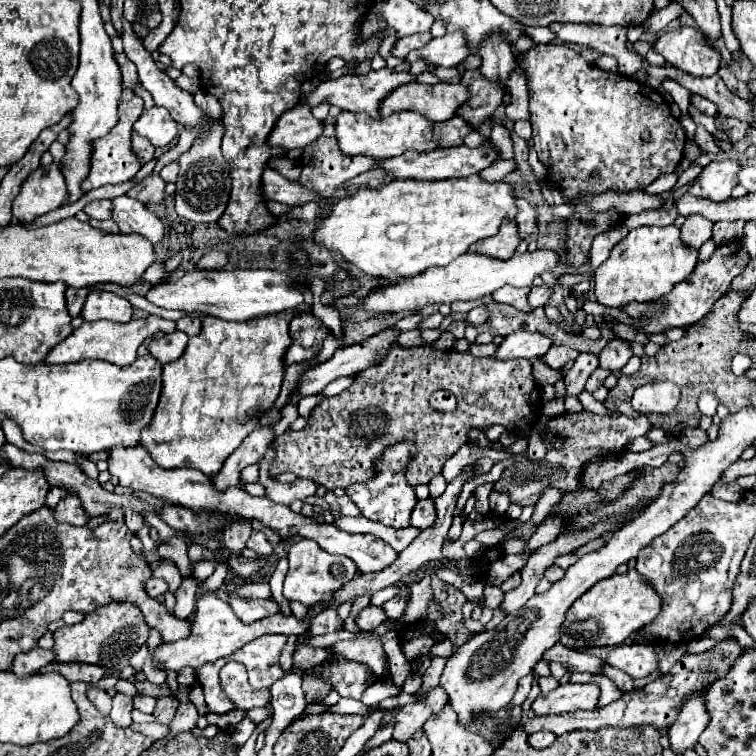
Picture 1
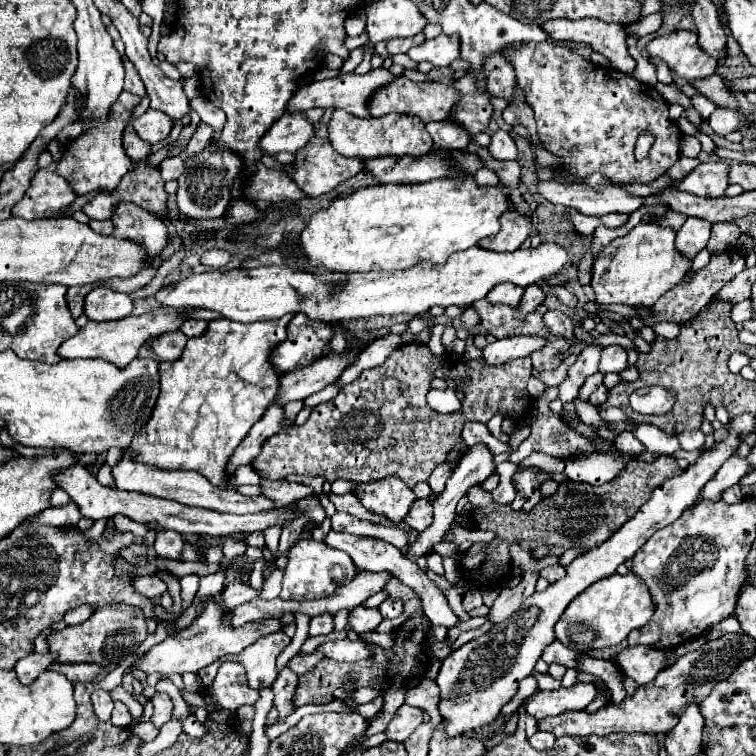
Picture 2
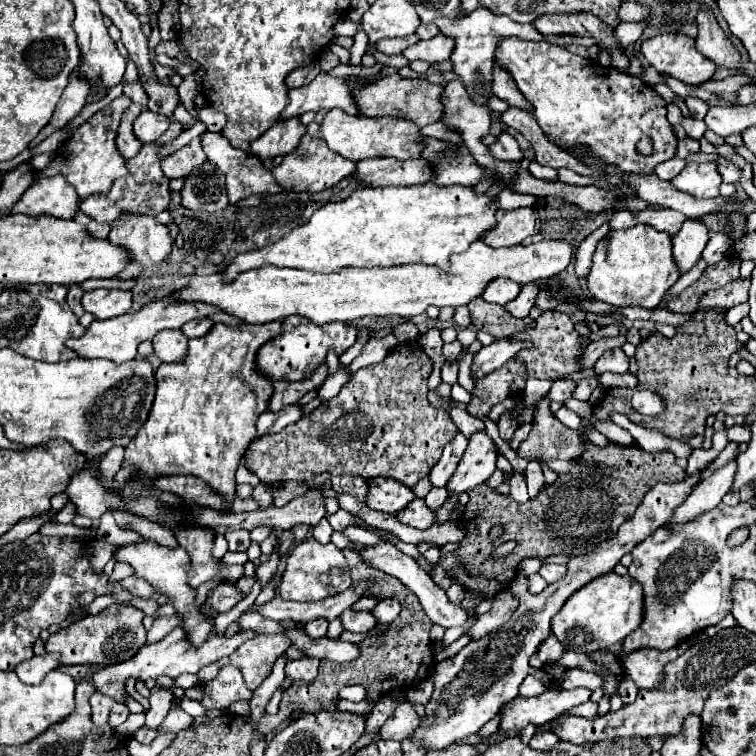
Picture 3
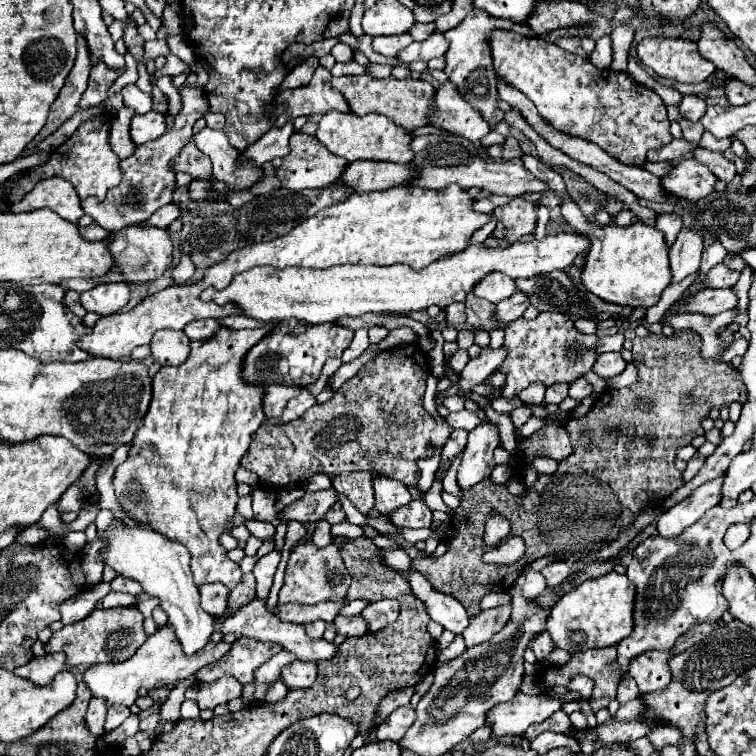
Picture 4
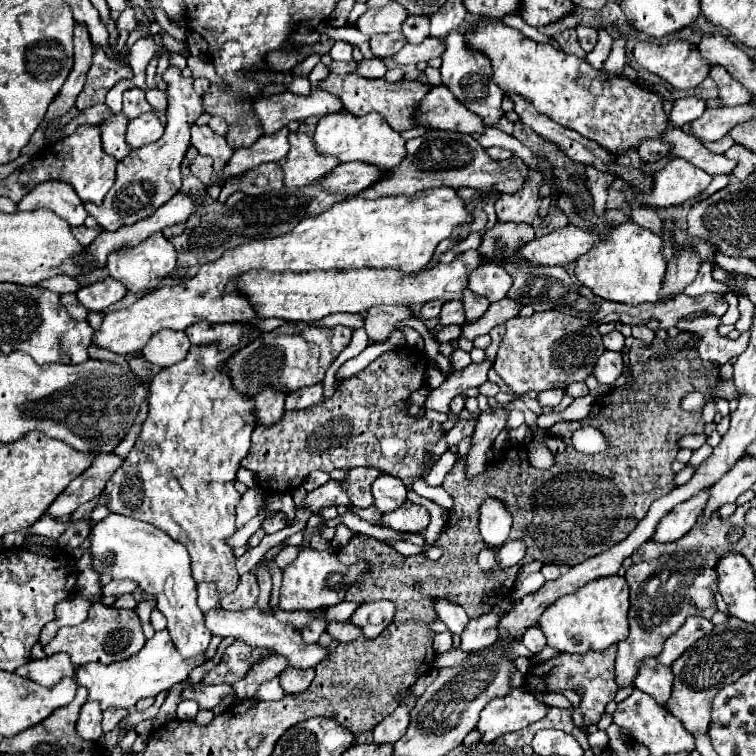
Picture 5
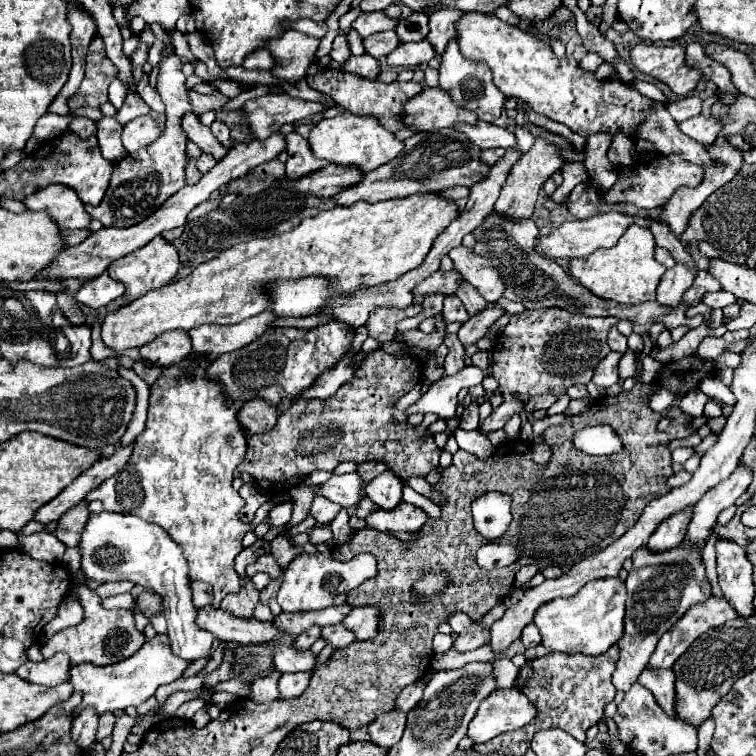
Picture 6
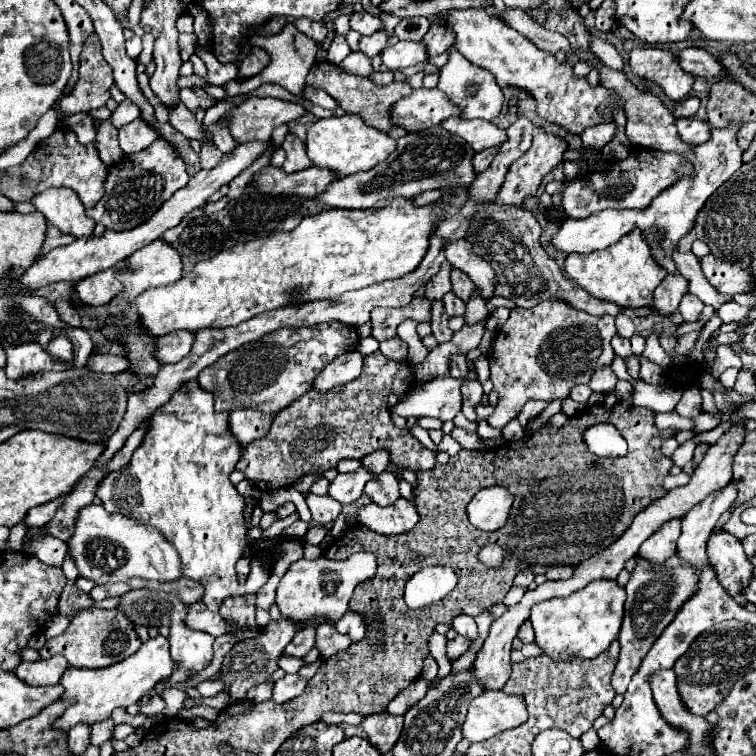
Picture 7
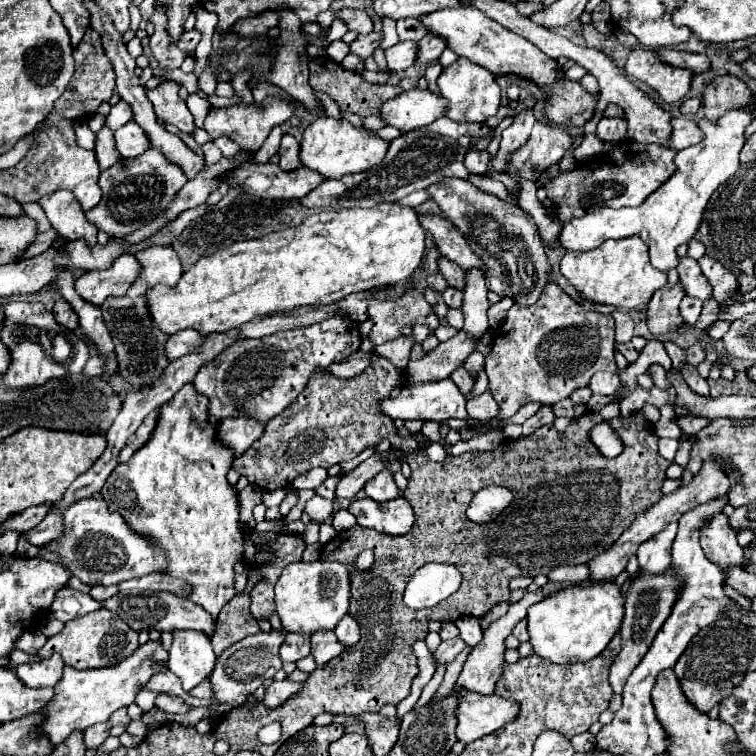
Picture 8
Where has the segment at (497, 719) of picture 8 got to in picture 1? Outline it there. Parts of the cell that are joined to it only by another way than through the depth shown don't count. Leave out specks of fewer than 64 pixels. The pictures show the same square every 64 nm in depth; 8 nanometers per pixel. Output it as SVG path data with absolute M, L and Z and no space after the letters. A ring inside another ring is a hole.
M566 684L552 692L542 692L532 702L532 712L540 714L560 714L576 710L594 710L598 702L598 686L594 684Z

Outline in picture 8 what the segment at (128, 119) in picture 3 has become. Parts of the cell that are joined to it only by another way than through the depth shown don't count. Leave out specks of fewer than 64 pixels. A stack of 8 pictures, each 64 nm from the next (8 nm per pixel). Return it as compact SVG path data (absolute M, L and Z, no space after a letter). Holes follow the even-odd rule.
M102 128L98 134L96 134L96 160L100 164L100 170L106 170L110 168L112 164L116 164L120 160L120 154L116 152L116 146L114 146L114 134L110 128Z

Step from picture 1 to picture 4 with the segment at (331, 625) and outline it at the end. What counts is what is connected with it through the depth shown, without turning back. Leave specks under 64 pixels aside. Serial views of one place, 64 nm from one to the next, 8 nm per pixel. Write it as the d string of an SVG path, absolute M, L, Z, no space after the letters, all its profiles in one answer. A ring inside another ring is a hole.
M316 620L316 622L310 622L310 624L304 624L304 630L308 632L308 636L312 640L318 640L318 638L322 638L322 634L326 630L326 622L324 620Z

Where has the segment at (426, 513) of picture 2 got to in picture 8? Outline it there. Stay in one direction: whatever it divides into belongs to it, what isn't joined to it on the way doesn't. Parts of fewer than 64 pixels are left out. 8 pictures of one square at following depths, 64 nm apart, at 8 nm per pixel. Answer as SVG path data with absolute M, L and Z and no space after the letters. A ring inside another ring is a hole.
M402 496L390 500L388 504L376 504L374 500L368 498L356 498L348 510L356 516L360 526L392 536L410 532L414 524L412 506Z

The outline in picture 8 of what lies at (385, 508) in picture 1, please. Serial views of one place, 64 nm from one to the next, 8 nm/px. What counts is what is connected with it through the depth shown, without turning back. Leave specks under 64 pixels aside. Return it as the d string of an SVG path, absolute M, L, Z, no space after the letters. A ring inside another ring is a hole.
M384 470L384 472L376 474L372 480L368 480L368 484L364 484L364 492L368 498L372 498L376 502L388 502L400 494L392 480L390 470Z

